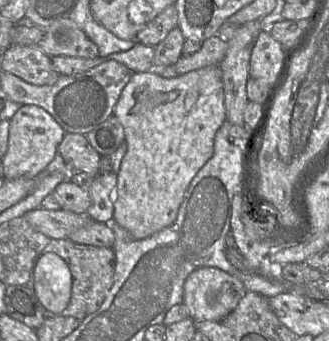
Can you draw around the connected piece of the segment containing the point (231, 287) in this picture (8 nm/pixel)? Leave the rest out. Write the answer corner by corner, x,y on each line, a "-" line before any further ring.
215,267
193,271
185,280
183,303
193,321
219,321
248,291
241,280

